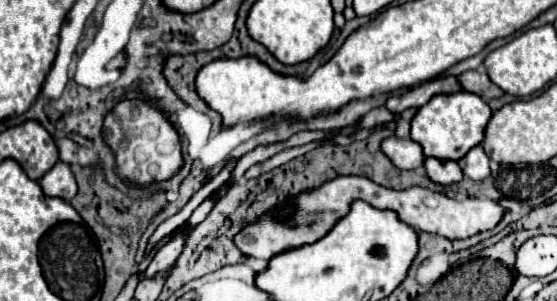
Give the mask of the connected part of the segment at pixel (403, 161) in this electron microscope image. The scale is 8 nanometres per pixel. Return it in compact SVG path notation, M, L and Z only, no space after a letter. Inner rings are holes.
M395 135L383 139L381 151L391 159L391 163L399 169L417 169L423 165L425 155L421 145L411 139L399 139Z

